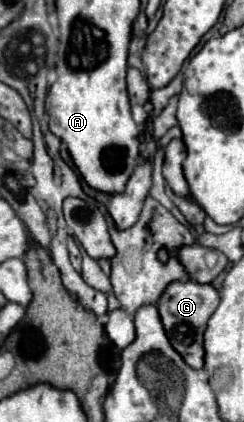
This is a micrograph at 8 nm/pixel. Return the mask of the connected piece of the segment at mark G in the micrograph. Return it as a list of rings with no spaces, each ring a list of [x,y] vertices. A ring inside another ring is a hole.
[[[194,280],[172,282],[164,290],[162,298],[158,300],[158,312],[160,312],[162,324],[164,324],[164,330],[168,334],[168,340],[172,344],[172,348],[194,370],[204,368],[204,330],[206,330],[208,318],[218,308],[218,302],[220,302],[218,290],[214,290],[210,284],[198,284]]]

